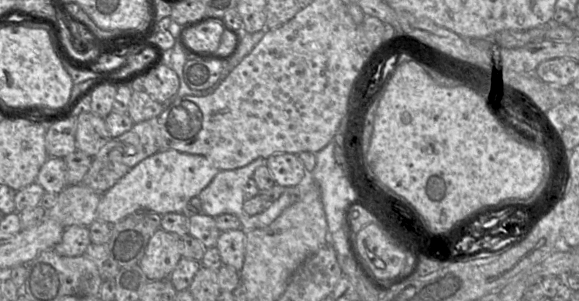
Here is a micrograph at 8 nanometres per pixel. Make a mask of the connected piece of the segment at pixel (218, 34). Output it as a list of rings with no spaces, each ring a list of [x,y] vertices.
[[[214,17],[198,26],[182,28],[181,41],[198,56],[213,56],[220,45],[222,34],[226,31],[223,19]]]

